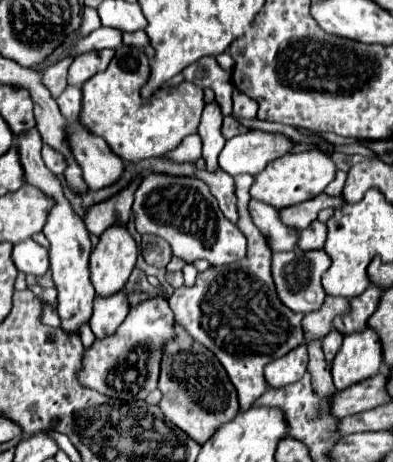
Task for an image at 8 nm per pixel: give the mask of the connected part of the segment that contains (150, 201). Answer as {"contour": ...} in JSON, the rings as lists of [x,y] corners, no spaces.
{"contour":[[[147,175],[135,191],[133,217],[137,233],[151,233],[163,237],[175,257],[187,263],[207,259],[211,265],[229,265],[243,259],[247,243],[243,233],[219,211],[217,199],[209,193],[209,187],[201,179]]]}

